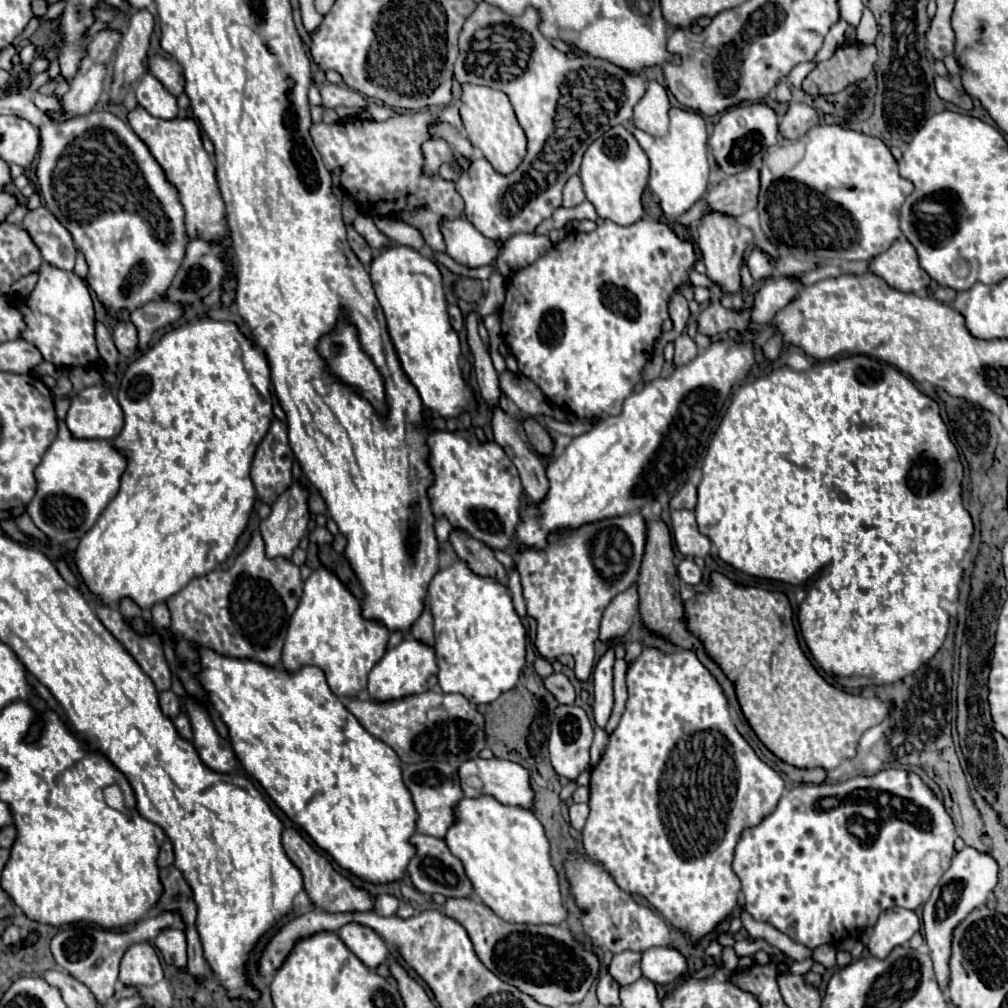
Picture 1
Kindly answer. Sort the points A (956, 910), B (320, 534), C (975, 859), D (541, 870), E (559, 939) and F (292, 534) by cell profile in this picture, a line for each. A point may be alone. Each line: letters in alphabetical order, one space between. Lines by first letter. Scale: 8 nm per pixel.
A C
B
D
E
F

